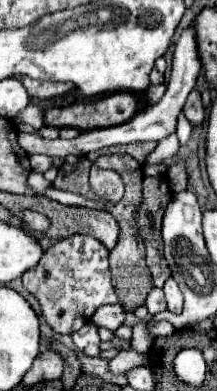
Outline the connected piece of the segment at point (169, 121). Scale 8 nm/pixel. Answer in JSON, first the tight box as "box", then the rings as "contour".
{"box":[16,23,200,157],"contour":[[[190,23],[178,37],[178,41],[174,43],[174,59],[172,59],[172,75],[170,75],[170,81],[168,81],[168,87],[166,87],[166,93],[164,97],[156,103],[156,105],[150,105],[148,109],[140,111],[136,117],[132,117],[128,123],[122,123],[122,125],[116,125],[116,127],[106,127],[106,129],[98,129],[98,131],[86,131],[82,133],[80,137],[76,139],[70,139],[70,141],[62,141],[62,139],[44,139],[40,135],[34,135],[34,133],[18,133],[16,135],[16,141],[18,145],[28,151],[28,153],[44,153],[44,155],[58,155],[58,157],[66,157],[68,153],[72,155],[78,155],[78,157],[84,157],[88,155],[90,151],[96,151],[96,149],[102,149],[102,147],[108,147],[108,145],[126,144],[136,141],[160,141],[164,137],[168,137],[170,133],[176,131],[176,119],[178,119],[178,113],[182,111],[182,105],[186,103],[186,97],[188,93],[194,89],[196,85],[196,79],[198,79],[198,73],[200,73],[200,55],[198,55],[198,45],[196,45],[196,31],[194,31],[194,23]]]}

